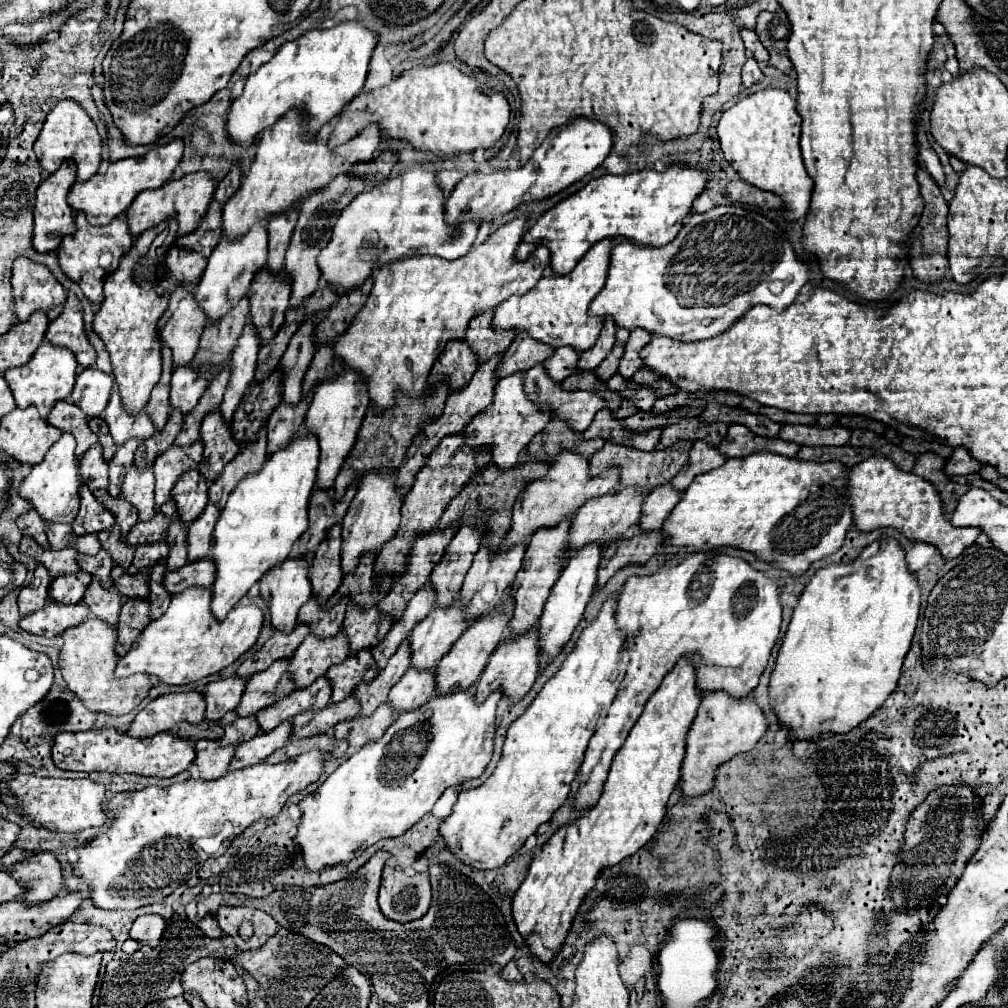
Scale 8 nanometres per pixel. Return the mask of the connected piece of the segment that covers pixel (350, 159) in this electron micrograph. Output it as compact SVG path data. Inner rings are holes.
M289 111L281 121L277 121L271 129L267 129L257 145L257 155L253 165L243 179L239 191L225 203L223 209L223 225L221 231L229 241L237 241L249 233L249 229L257 221L271 219L273 215L285 213L297 207L305 197L315 193L317 189L327 187L337 175L347 173L355 163L367 163L375 159L375 153L383 141L377 125L369 125L361 137L339 145L337 149L329 149L327 145L319 145L317 139L307 141L303 137L303 117L299 111Z

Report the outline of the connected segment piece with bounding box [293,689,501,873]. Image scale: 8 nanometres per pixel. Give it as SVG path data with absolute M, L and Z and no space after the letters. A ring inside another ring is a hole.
M473 689L437 695L421 709L413 713L401 713L379 741L365 745L343 765L339 765L337 771L333 771L313 795L299 801L301 823L293 841L301 849L305 871L321 873L339 863L349 863L377 841L403 835L433 809L435 801L443 795L445 789L477 779L491 761L495 709L499 699L501 693L497 691L487 697L485 703L479 703Z

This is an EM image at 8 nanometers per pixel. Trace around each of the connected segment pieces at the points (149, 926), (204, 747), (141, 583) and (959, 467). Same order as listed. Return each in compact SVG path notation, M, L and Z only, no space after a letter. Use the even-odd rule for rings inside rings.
M143 915L137 917L133 927L129 929L129 937L149 947L157 947L165 931L165 921L159 915Z
M197 741L195 743L195 765L199 771L199 779L213 781L227 773L227 767L233 759L235 747L221 749L217 741Z
M121 567L111 569L111 579L117 591L127 597L127 599L147 599L149 597L149 587L147 587L147 573L131 575Z
M957 447L953 449L953 455L947 459L945 463L945 473L947 475L969 475L969 473L977 473L981 469L981 463L975 461L967 449Z

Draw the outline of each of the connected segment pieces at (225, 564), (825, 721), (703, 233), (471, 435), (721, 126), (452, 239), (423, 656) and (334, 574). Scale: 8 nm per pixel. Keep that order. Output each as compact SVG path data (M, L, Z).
M301 433L289 443L289 447L273 453L259 473L245 477L229 495L229 501L215 525L211 547L211 559L215 563L211 613L217 621L223 621L239 599L247 595L247 591L269 569L281 565L289 557L293 543L305 533L317 461L317 439Z
M883 539L879 543L879 549L877 549L877 543L871 543L869 547L865 547L861 551L859 559L855 559L853 563L847 563L847 565L831 563L831 565L827 565L827 567L823 567L823 569L819 569L815 573L815 577L805 587L805 591L799 597L799 603L797 603L797 607L793 611L791 623L787 627L787 633L785 633L783 641L781 641L781 649L779 649L779 655L777 655L773 673L771 673L771 681L769 681L771 709L777 715L779 725L789 729L789 737L793 741L813 741L813 739L817 739L817 737L821 737L825 733L849 733L859 723L869 719L871 713L885 703L885 699L897 687L897 679L899 679L899 673L901 673L901 667L903 667L903 659L905 659L905 655L907 655L907 651L911 647L911 639L913 639L913 633L915 633L915 627L917 627L919 607L921 607L921 589L919 589L913 573L909 573L909 569L907 569L905 551L901 549L901 545L895 539Z
M725 205L725 207L715 207L715 209L711 209L711 211L707 211L707 213L701 213L701 215L699 215L699 213L687 215L687 217L685 217L685 223L683 223L683 227L681 227L681 231L677 233L677 237L675 237L671 243L667 243L665 247L643 247L643 245L637 245L637 243L625 241L625 239L619 241L619 243L615 243L615 247L613 247L613 251L611 251L611 263L609 263L607 283L605 283L605 287L601 289L601 293L591 301L591 305L589 305L589 315L599 315L599 317L609 315L609 317L613 317L613 321L615 321L617 327L629 329L629 331L641 327L641 329L645 329L645 331L649 331L649 333L665 335L665 337L671 337L671 339L683 341L683 343L689 343L689 341L703 341L703 339L717 337L717 335L721 335L723 331L727 331L737 319L741 319L741 317L745 315L747 309L751 309L751 307L755 307L755 305L767 305L767 307L771 307L771 309L775 309L775 311L787 309L787 307L795 301L797 293L799 293L801 287L807 283L807 279L809 279L807 263L803 263L803 261L797 259L797 255L795 255L791 243L787 241L787 237L783 237L783 231L781 231L773 221L769 221L767 217L763 217L763 215L757 213L757 211L747 211L747 209L739 207L739 205Z
M513 373L495 385L495 397L493 397L489 411L477 415L469 423L469 427L465 427L465 431L463 431L465 445L471 445L471 449L489 447L491 449L491 463L497 469L507 471L517 465L519 453L527 447L527 443L537 433L541 433L545 429L549 419L551 419L549 415L537 413L537 405L529 405L529 401L525 401L523 373Z
M765 89L735 103L717 123L719 143L727 163L745 183L779 195L785 205L785 219L791 223L807 215L813 189L813 179L805 171L799 149L801 117L795 111L795 99L787 91Z
M415 165L393 181L383 181L369 191L357 195L355 201L341 213L333 229L329 245L319 253L321 277L333 287L343 289L337 293L349 293L373 275L373 269L381 269L389 261L413 255L435 255L447 261L459 259L469 253L479 225L469 221L457 229L443 221L443 191L435 183L433 165Z
M459 597L453 599L451 607L433 609L409 637L411 667L415 667L417 671L435 669L435 665L443 655L449 653L449 649L465 629L467 623Z
M335 525L327 539L319 545L311 559L309 567L309 581L313 587L313 597L317 603L325 605L327 599L337 591L341 585L341 525Z

